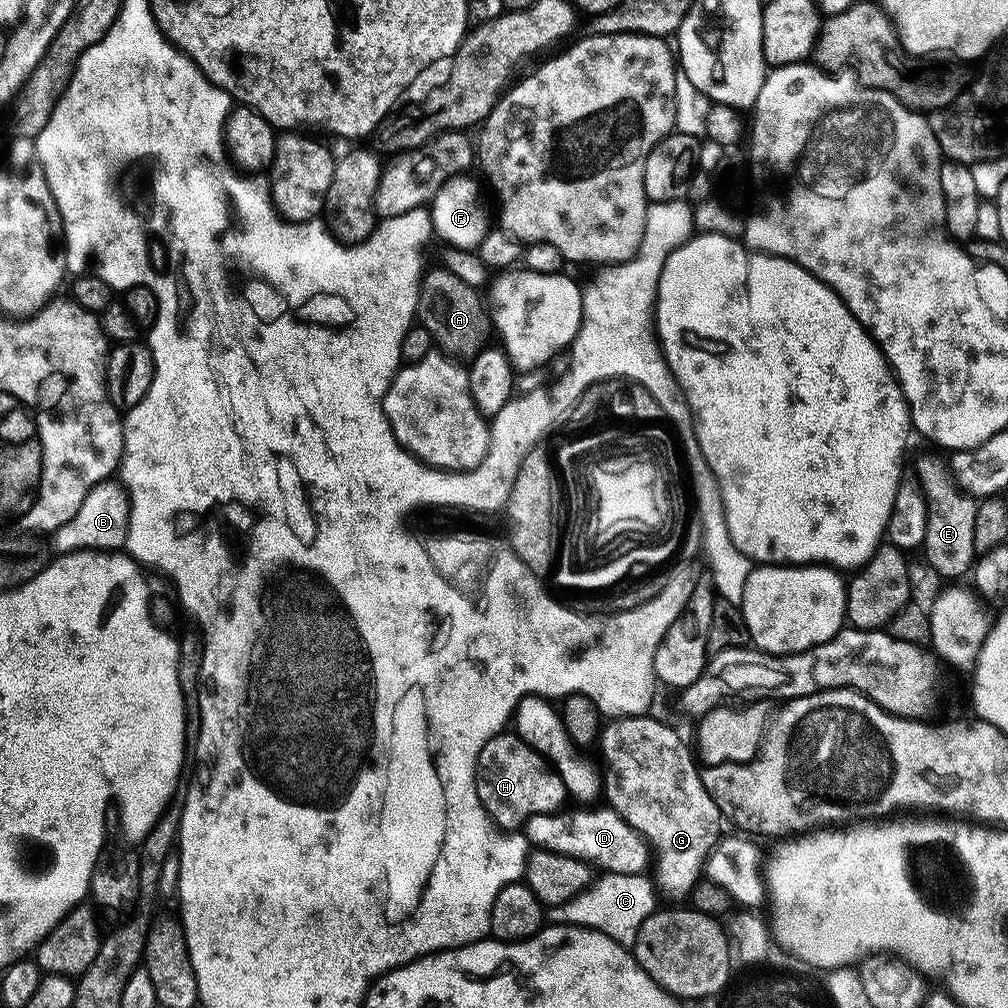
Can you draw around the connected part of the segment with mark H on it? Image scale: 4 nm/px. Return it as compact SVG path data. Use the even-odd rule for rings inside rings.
M515 731L500 732L478 754L476 789L484 809L500 826L520 826L534 814L558 812L565 807L564 783L555 767L533 750Z

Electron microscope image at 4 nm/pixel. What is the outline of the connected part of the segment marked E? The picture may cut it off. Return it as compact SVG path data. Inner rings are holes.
M920 456L916 460L914 475L920 482L928 500L926 518L926 538L922 553L928 564L940 576L960 576L971 569L978 553L974 546L974 518L978 507L977 501L968 493L956 487L949 465L936 456Z

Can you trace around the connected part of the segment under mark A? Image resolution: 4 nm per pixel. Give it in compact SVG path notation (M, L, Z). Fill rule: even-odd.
M436 268L433 272L425 271L423 273L421 282L420 282L420 302L418 305L418 320L419 323L425 328L426 331L432 336L433 341L438 345L439 351L443 352L444 355L455 358L460 362L471 362L480 352L484 351L485 348L489 347L490 340L488 340L488 335L491 337L494 332L494 325L490 319L489 309L486 307L485 301L484 304L480 301L480 296L459 276L456 272L447 272L444 268Z

